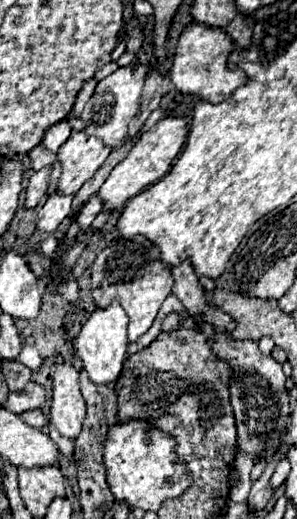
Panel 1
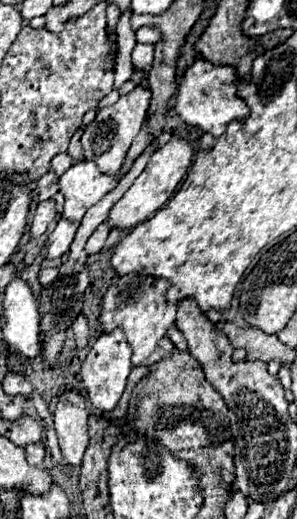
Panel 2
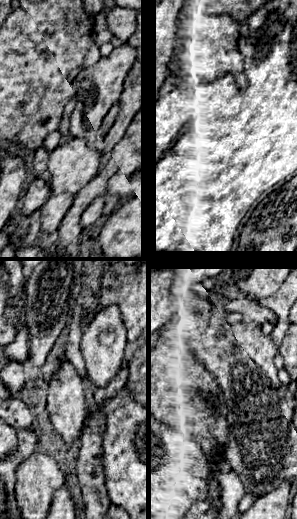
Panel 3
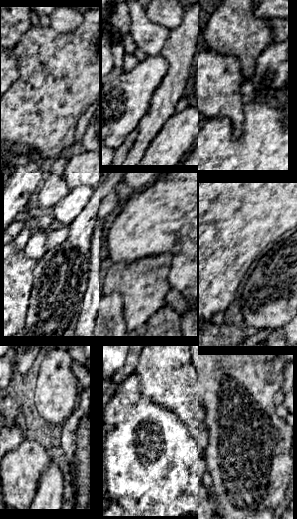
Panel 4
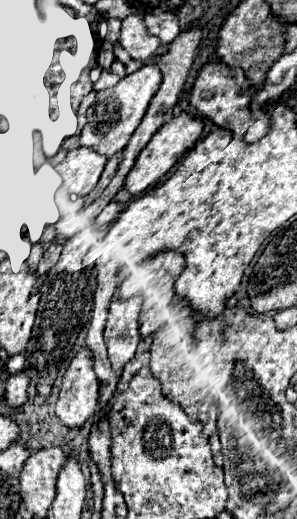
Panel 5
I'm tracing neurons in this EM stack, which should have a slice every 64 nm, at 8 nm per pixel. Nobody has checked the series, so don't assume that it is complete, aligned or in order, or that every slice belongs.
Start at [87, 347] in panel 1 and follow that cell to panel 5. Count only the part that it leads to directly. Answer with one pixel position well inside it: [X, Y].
[122, 336]

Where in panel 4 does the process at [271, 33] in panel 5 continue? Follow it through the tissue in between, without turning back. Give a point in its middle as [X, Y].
[234, 30]

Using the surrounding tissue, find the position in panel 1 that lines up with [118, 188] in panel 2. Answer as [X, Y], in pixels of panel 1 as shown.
[119, 157]

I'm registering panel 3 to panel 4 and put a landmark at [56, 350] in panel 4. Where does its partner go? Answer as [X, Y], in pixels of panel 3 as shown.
[66, 359]

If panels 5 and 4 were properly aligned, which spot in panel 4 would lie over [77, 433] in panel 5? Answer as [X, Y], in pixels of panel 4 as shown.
[59, 424]

